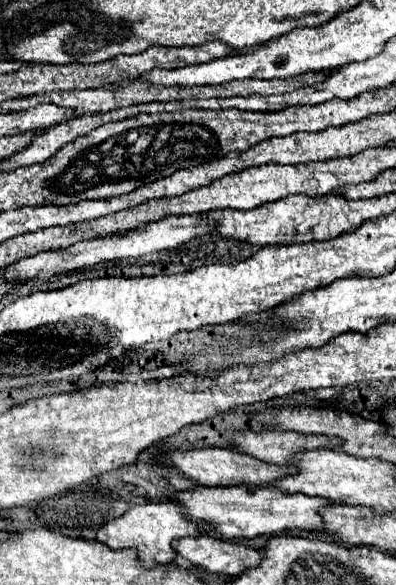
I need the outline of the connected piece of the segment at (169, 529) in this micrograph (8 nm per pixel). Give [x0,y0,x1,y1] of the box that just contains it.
[104,501,198,567]

